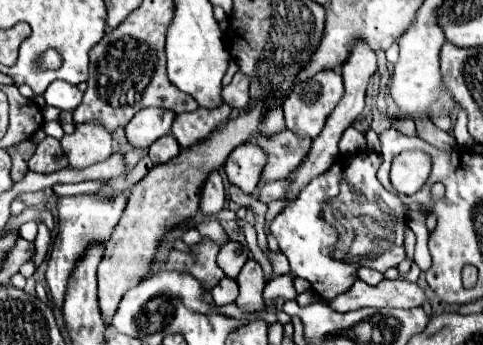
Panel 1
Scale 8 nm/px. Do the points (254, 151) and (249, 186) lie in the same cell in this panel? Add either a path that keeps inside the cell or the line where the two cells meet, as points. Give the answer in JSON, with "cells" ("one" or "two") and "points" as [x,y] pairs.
{"cells":"one","points":[[246,167]]}

